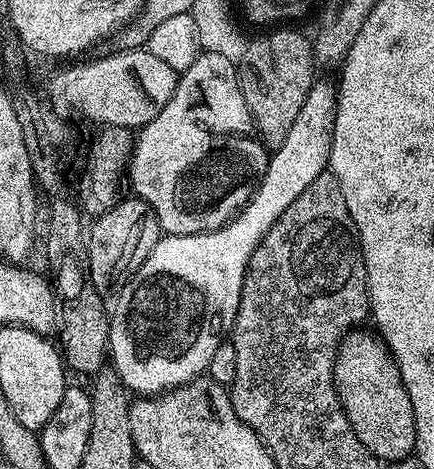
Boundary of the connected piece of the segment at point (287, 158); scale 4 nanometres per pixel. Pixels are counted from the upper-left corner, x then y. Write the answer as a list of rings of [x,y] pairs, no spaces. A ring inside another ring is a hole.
[[[315,81],[308,92],[308,96],[304,96],[304,104],[300,104],[300,112],[296,112],[296,120],[292,120],[292,129],[288,131],[288,136],[284,136],[284,144],[280,144],[269,155],[266,170],[262,173],[261,178],[258,179],[258,184],[254,187],[254,193],[242,205],[242,209],[230,221],[216,227],[214,230],[205,230],[199,234],[166,234],[159,237],[157,244],[152,248],[152,252],[144,260],[144,264],[140,264],[140,268],[134,271],[129,281],[117,291],[116,299],[118,298],[118,303],[112,306],[112,313],[109,315],[110,348],[108,358],[112,363],[113,370],[118,374],[118,378],[131,395],[161,396],[166,391],[188,384],[193,378],[205,375],[209,371],[212,355],[216,352],[216,348],[220,348],[224,344],[225,338],[222,337],[225,334],[227,337],[234,329],[236,312],[240,308],[240,296],[244,288],[244,276],[246,275],[246,269],[250,263],[252,252],[256,252],[256,248],[260,244],[260,240],[264,240],[268,228],[272,228],[272,224],[276,224],[276,220],[280,220],[280,215],[283,214],[284,208],[288,208],[288,204],[292,204],[292,200],[296,200],[296,196],[300,196],[300,192],[304,192],[304,188],[308,188],[308,184],[312,184],[312,180],[316,180],[316,176],[327,173],[330,165],[330,145],[332,144],[334,113],[336,112],[337,103],[338,91],[335,83],[333,81]]]

